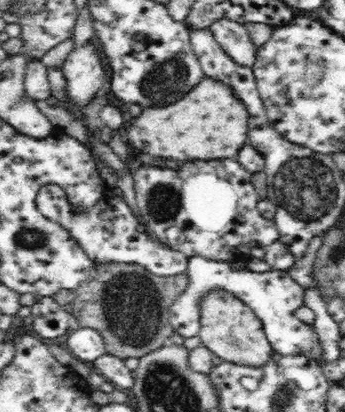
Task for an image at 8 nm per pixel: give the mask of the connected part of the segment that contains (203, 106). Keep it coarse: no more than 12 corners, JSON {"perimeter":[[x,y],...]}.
{"perimeter":[[204,78],[178,102],[128,118],[140,153],[236,158],[247,108]]}

